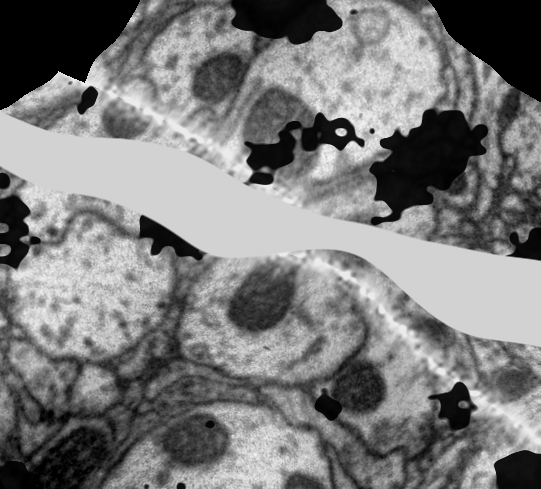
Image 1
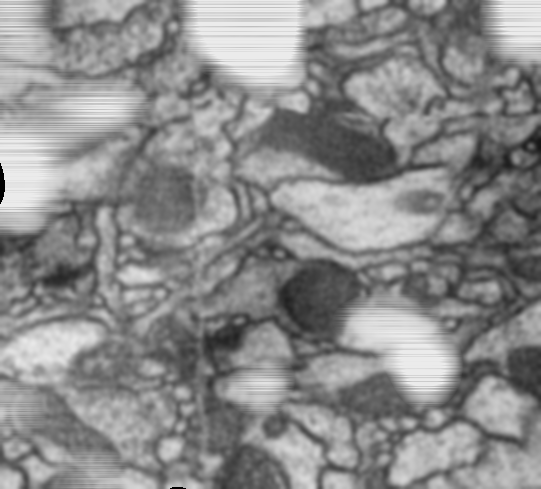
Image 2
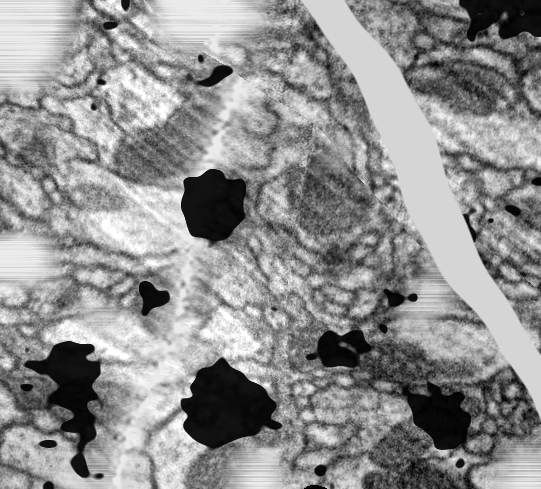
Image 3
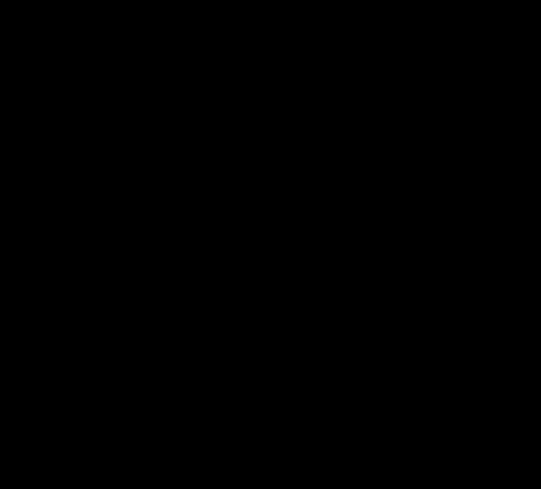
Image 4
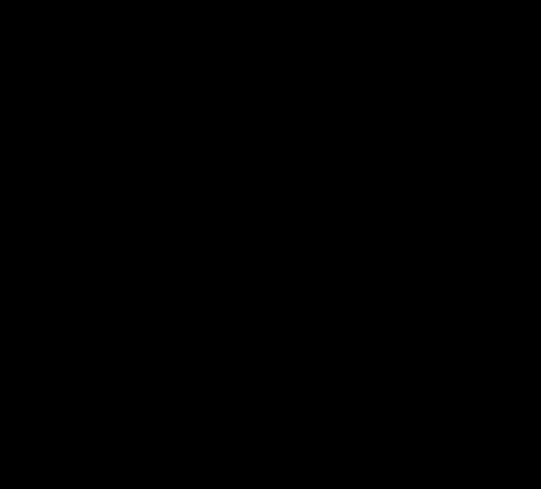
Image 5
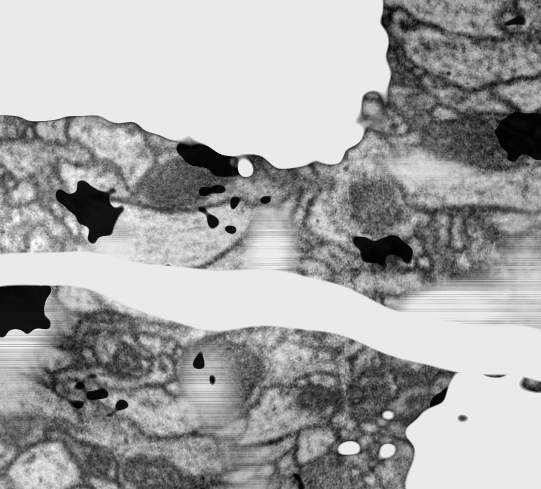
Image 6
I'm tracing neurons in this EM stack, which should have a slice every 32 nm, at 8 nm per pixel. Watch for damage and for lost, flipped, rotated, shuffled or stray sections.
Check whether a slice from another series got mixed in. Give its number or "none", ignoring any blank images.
1

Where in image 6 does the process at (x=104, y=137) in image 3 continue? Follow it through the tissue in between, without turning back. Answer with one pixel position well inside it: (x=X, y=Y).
(x=124, y=146)

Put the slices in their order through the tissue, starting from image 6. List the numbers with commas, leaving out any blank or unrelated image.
6, 2, 3

